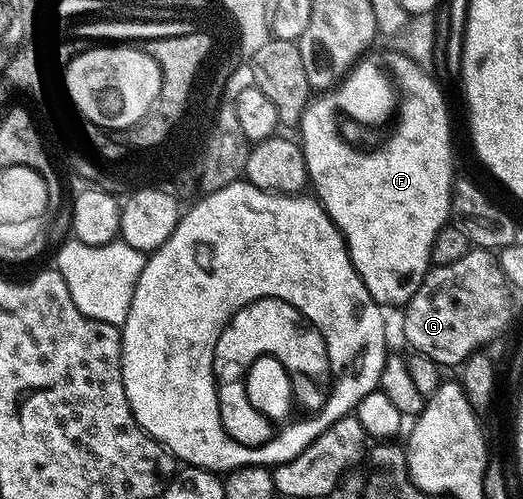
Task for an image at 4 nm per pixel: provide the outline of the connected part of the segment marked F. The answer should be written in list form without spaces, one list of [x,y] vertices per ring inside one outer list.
[[[377,49],[363,53],[338,84],[320,92],[307,102],[307,109],[297,126],[299,132],[297,137],[303,147],[310,188],[312,190],[315,188],[314,196],[329,215],[329,219],[333,219],[333,223],[341,231],[353,267],[357,275],[361,275],[361,283],[365,283],[369,295],[373,295],[377,304],[384,307],[390,305],[403,307],[410,301],[417,287],[421,287],[431,265],[433,239],[442,231],[443,226],[448,224],[452,216],[452,185],[457,178],[457,172],[455,172],[455,157],[451,154],[451,117],[447,114],[447,101],[443,98],[438,83],[430,77],[432,74],[428,70],[419,66],[406,52],[394,53],[391,49]]]

